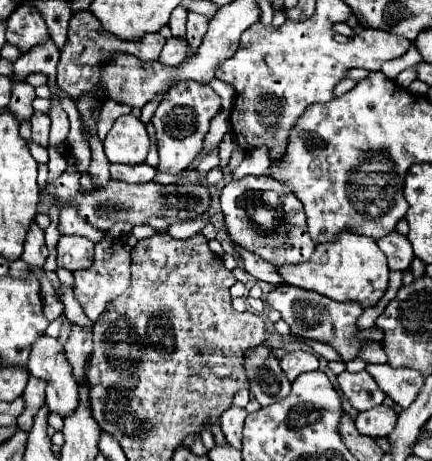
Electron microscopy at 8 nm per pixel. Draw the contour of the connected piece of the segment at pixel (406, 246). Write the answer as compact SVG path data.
M390 232L388 236L378 240L380 250L386 254L388 258L388 266L390 270L406 270L414 258L412 252L412 244L406 236L402 236L400 232Z

